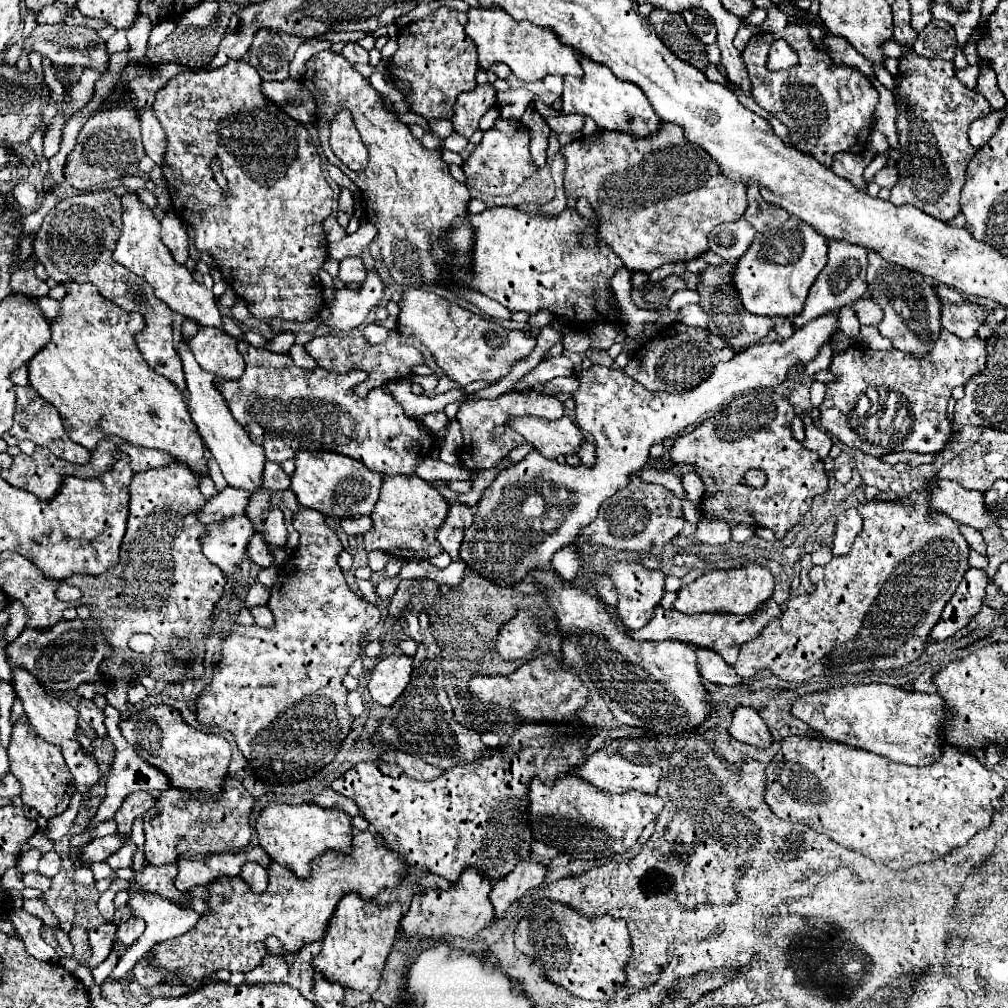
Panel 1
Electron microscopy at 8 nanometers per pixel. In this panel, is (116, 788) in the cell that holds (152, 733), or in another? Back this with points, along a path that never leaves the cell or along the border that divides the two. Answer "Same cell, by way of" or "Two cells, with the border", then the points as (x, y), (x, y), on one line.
Two cells, with the border (121, 731), (122, 736), (129, 742), (129, 745), (133, 746), (137, 755), (160, 772)

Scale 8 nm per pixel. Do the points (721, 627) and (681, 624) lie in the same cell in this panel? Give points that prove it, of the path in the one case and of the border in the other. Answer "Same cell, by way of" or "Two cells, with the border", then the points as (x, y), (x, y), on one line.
Same cell, by way of (717, 628)

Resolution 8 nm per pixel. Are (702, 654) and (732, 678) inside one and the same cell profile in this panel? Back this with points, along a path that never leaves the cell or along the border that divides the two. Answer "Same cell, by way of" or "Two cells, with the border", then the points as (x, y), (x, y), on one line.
Same cell, by way of (728, 678)

